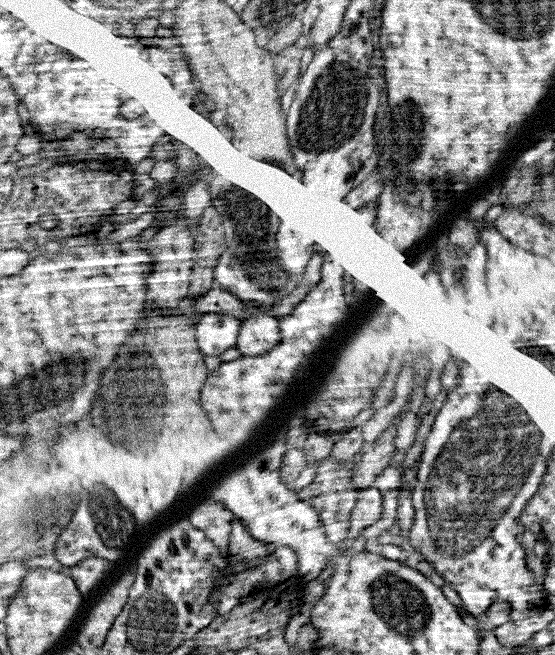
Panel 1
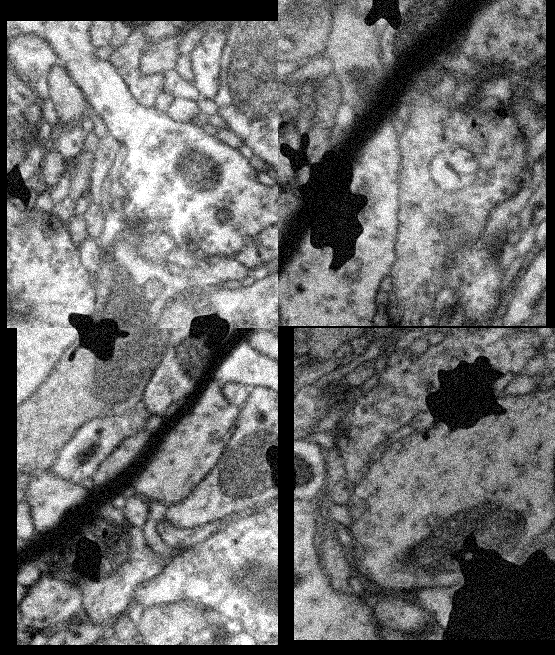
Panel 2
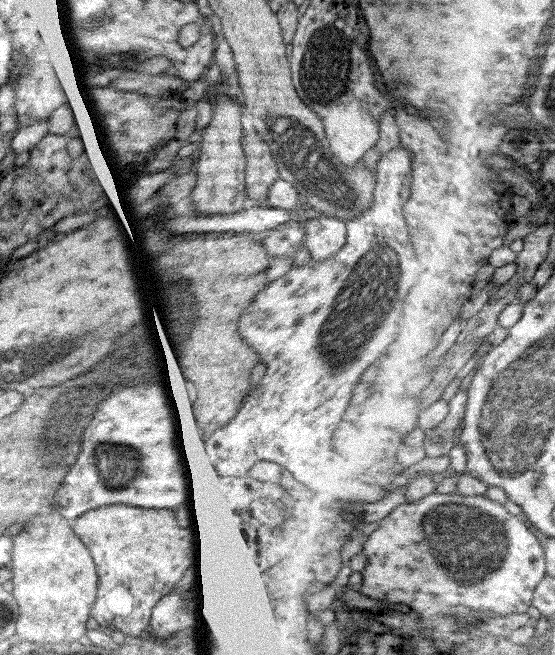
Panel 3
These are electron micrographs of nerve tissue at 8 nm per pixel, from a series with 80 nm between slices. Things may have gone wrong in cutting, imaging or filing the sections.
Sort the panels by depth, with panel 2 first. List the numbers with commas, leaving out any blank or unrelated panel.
2, 1, 3

